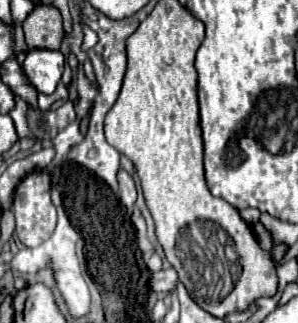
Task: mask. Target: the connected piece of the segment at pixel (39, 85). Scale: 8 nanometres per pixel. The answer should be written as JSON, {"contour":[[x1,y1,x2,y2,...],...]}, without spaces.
{"contour":[[31,50,23,62,23,70,37,92,53,94,61,80,63,64,65,64,65,58,61,52]]}

